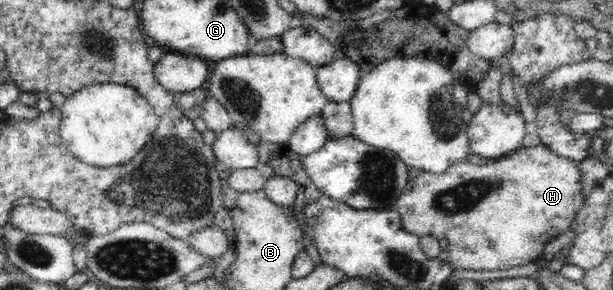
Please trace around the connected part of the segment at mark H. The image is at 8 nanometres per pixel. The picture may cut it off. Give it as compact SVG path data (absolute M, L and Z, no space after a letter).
M542 143L533 147L521 145L499 159L485 159L470 152L440 174L420 171L407 182L395 208L409 234L419 239L427 235L447 239L447 260L454 269L495 271L535 263L551 239L571 229L573 216L582 208L583 202L578 162L557 155Z

